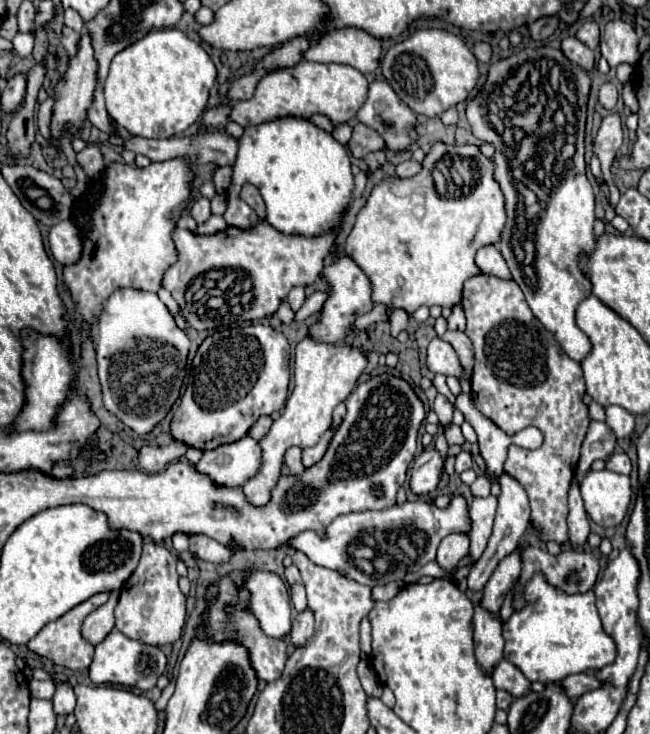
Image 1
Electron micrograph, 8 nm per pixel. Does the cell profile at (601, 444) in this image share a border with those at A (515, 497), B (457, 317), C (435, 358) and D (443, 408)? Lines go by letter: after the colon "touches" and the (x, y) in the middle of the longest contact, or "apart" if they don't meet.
A: apart
B: apart
C: apart
D: apart

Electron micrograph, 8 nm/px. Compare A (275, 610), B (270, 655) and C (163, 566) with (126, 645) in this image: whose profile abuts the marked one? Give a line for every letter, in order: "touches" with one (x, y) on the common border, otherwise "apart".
A: apart
B: apart
C: touches (137, 640)

